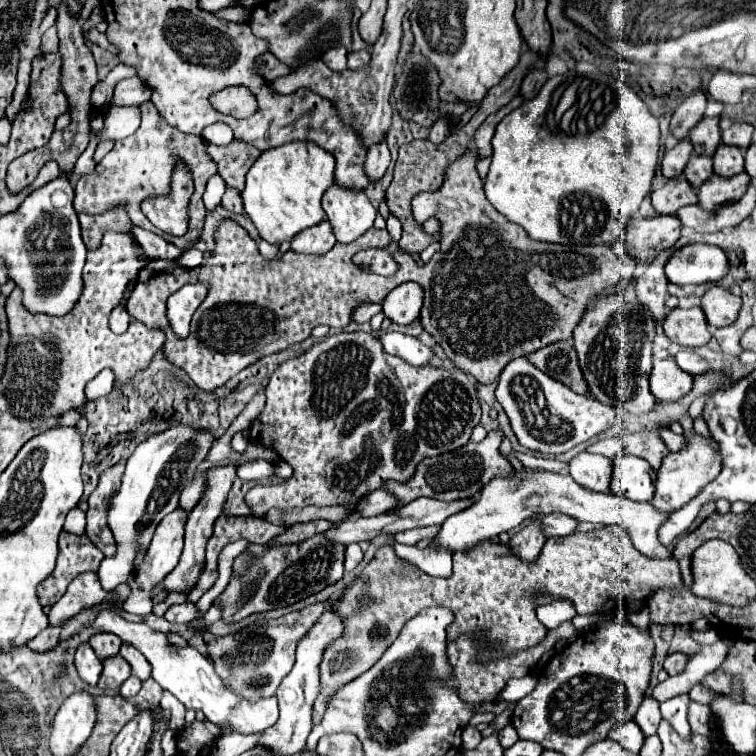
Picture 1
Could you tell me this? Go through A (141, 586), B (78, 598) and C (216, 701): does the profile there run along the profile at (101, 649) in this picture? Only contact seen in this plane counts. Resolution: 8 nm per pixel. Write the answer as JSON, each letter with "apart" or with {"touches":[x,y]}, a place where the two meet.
{"A":"apart","B":"apart","C":{"touches":[112,633]}}

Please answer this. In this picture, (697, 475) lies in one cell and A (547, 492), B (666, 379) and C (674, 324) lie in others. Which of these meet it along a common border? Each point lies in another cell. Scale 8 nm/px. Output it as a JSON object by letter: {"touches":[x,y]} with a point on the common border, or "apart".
{"A":{"touches":[659,509]},"B":"apart","C":"apart"}

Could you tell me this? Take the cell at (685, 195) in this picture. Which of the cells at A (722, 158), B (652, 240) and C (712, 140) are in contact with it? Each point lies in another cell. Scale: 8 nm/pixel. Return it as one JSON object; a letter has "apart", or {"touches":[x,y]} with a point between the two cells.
{"A":"apart","B":{"touches":[667,214]},"C":"apart"}

